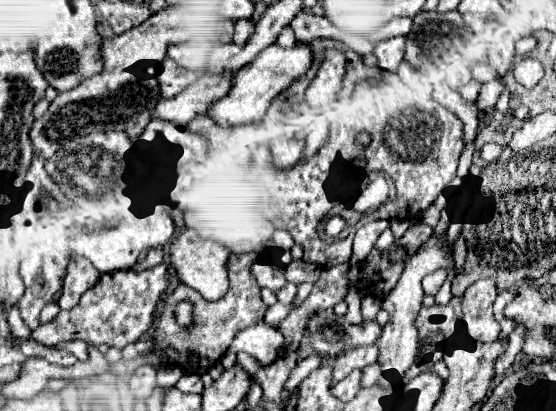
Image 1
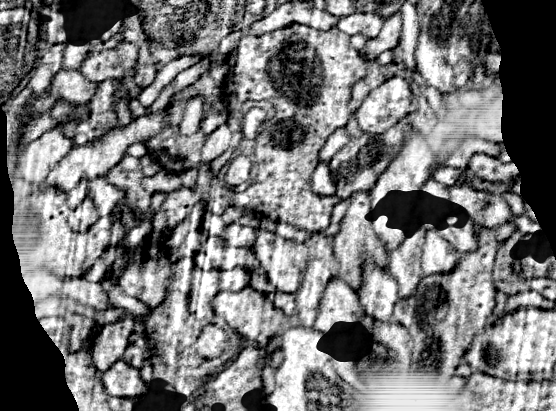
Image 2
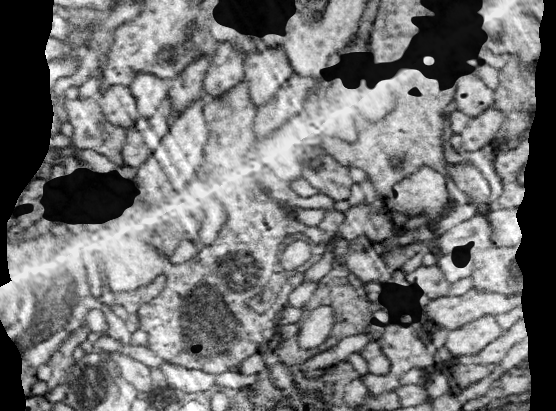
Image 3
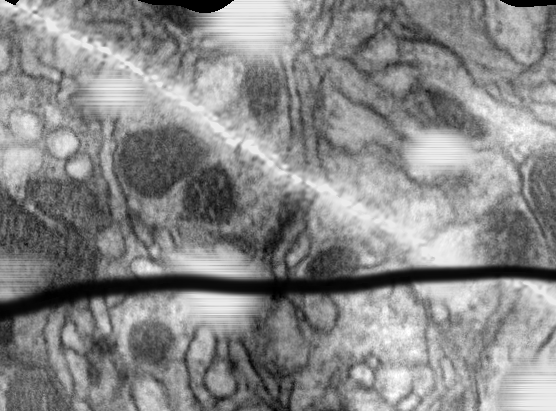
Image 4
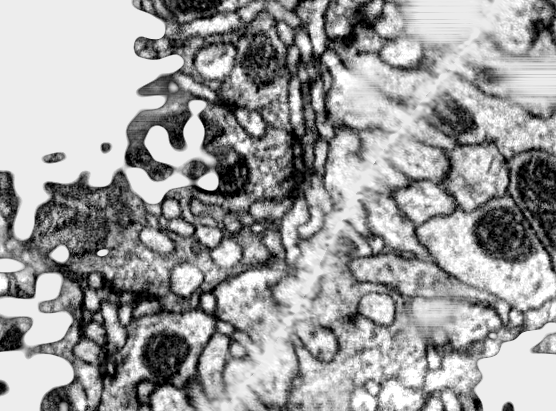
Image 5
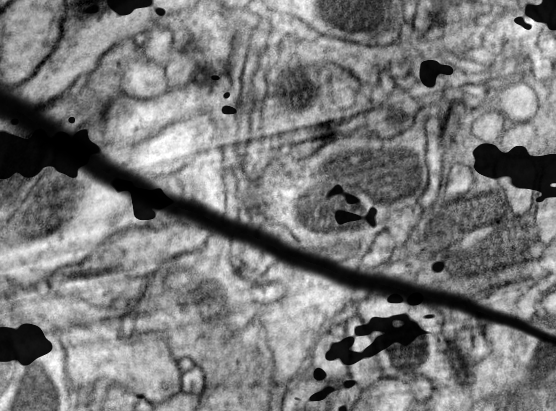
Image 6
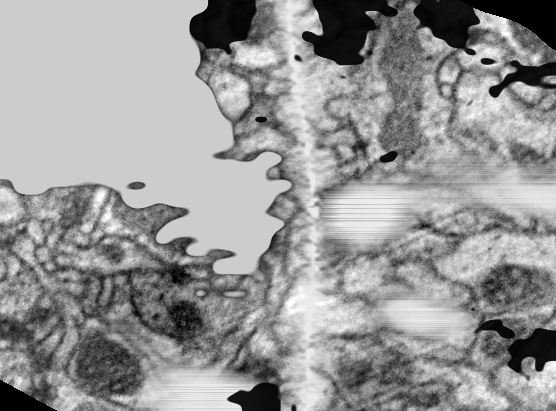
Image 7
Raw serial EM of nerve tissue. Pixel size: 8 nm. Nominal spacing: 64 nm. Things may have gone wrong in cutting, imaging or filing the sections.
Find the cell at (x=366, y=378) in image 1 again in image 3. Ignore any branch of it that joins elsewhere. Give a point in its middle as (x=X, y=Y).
(x=463, y=287)

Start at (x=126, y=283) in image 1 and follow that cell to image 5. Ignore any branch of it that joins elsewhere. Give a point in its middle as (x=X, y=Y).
(x=465, y=324)

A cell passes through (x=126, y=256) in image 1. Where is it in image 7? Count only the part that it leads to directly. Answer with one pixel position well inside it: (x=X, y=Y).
(x=505, y=270)

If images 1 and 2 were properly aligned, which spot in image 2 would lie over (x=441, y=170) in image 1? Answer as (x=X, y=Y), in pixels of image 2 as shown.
(x=255, y=51)

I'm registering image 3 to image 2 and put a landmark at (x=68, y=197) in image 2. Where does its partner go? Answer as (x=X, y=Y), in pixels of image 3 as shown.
(x=463, y=292)

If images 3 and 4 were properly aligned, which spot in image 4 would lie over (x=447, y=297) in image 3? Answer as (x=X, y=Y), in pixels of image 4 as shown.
(x=187, y=372)

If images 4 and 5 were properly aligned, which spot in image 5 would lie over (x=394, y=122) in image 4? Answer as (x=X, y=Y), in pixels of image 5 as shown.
(x=395, y=99)

